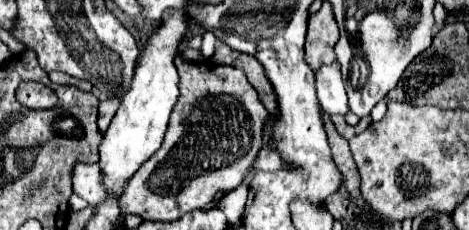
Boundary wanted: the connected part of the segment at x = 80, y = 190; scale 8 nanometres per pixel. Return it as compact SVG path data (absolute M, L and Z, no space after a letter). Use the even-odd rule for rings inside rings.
M76 164L72 168L72 192L84 198L90 206L96 206L108 196L100 182L100 166L95 164Z

